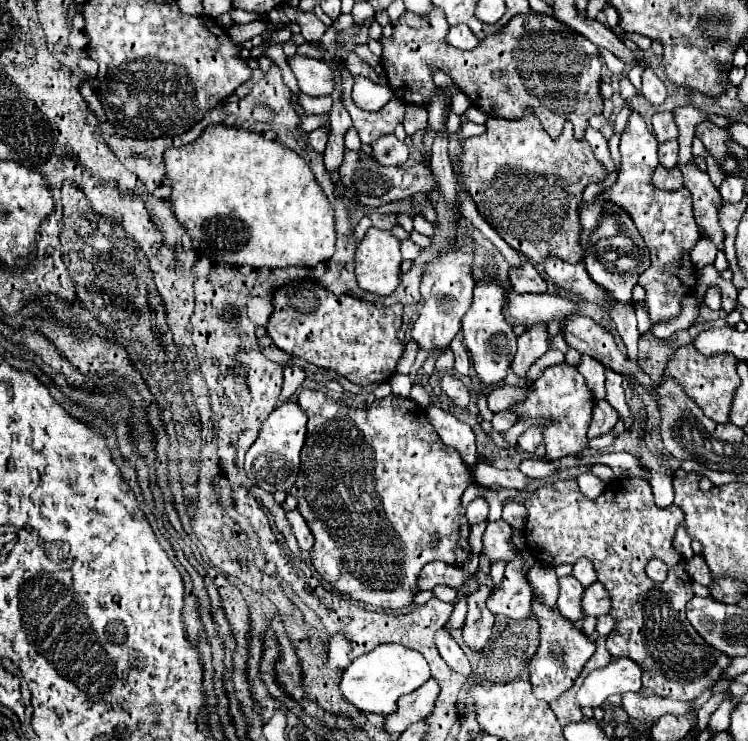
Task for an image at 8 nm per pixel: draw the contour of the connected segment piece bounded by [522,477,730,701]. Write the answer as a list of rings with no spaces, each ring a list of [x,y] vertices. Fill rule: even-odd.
[[[626,477],[626,479],[614,479],[612,483],[606,485],[604,493],[596,499],[588,499],[582,495],[578,489],[578,483],[574,479],[566,481],[554,481],[538,487],[532,491],[526,501],[528,509],[528,521],[524,527],[524,539],[526,539],[526,549],[532,553],[532,557],[540,563],[548,565],[562,565],[570,563],[574,565],[578,559],[586,557],[594,563],[598,581],[610,591],[612,595],[612,617],[616,619],[614,631],[606,637],[606,647],[612,657],[628,657],[636,661],[644,675],[642,675],[642,685],[648,693],[668,697],[668,699],[678,699],[678,701],[692,701],[696,699],[706,687],[716,683],[722,675],[722,671],[730,665],[730,659],[724,657],[724,653],[712,649],[690,625],[686,619],[686,603],[694,597],[690,585],[690,577],[684,569],[686,561],[676,549],[672,547],[672,539],[676,533],[676,527],[684,519],[684,513],[680,507],[672,505],[668,509],[660,509],[654,503],[650,483],[640,477]],[[658,557],[668,565],[668,577],[662,583],[652,581],[646,573],[644,567],[646,563]]]

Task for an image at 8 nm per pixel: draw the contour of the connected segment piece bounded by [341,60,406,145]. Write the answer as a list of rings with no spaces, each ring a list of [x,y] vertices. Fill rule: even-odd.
[[[341,60],[343,75],[343,105],[346,111],[350,113],[352,121],[354,121],[354,129],[358,131],[358,137],[362,143],[370,145],[376,137],[380,137],[380,133],[390,133],[394,131],[394,127],[404,119],[404,107],[400,103],[398,97],[392,97],[382,109],[370,113],[370,111],[362,111],[354,105],[351,93],[353,88],[353,78],[345,66],[345,61]]]

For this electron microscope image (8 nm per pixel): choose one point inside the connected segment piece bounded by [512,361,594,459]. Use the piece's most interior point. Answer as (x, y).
(561, 394)

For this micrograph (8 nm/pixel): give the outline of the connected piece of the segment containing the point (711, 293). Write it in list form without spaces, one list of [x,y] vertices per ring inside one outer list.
[[[710,285],[708,287],[708,291],[706,291],[706,297],[704,297],[704,301],[706,301],[706,305],[710,307],[710,309],[716,311],[719,310],[722,306],[722,301],[721,301],[721,291],[716,289],[714,285]]]

